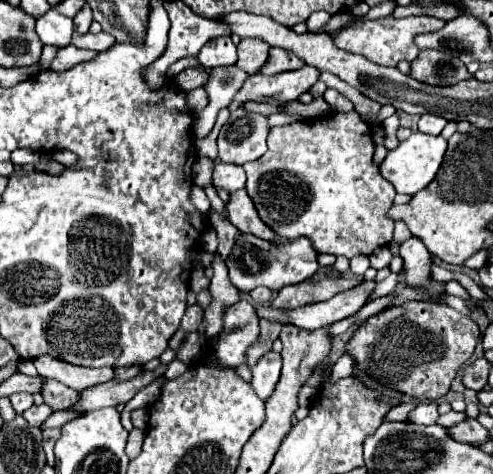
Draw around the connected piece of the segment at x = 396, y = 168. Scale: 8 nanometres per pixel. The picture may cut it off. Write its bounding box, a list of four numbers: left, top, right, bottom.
[380,131,448,195]

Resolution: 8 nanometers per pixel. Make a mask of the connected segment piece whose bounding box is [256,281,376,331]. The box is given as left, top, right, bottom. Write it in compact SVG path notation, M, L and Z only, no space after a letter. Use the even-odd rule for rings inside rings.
M362 281L360 285L356 285L348 291L342 291L322 303L296 307L288 313L274 311L270 307L258 307L256 313L260 319L270 319L270 321L280 321L280 323L296 323L296 327L312 331L312 329L318 329L324 325L332 325L332 323L356 313L368 301L368 297L372 295L374 289L376 289L376 281Z

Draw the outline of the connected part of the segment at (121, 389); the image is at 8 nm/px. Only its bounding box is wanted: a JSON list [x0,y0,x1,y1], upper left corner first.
[68,365,166,413]

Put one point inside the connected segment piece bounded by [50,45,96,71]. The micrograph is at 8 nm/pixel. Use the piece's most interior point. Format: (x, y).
(67, 57)

